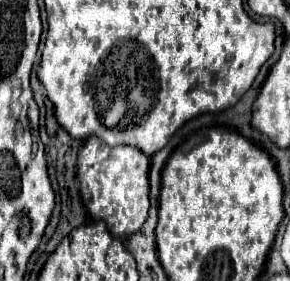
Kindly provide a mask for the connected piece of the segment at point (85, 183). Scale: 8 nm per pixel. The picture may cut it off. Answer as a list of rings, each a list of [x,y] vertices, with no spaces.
[[[88,137],[78,153],[78,181],[82,201],[94,221],[106,221],[108,231],[118,239],[128,239],[136,233],[148,215],[148,169],[150,157],[146,157],[138,147],[118,145],[110,147],[98,137]]]

